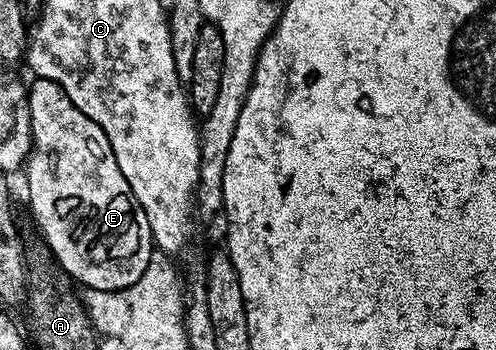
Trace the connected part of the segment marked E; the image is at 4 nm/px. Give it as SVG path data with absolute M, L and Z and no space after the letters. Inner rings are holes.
M35 79L28 88L30 98L30 125L33 145L24 165L26 192L30 195L30 212L46 239L52 255L58 264L86 290L119 292L132 286L148 270L150 257L155 255L156 245L148 218L128 186L128 178L120 174L116 166L116 154L108 142L108 134L88 118L71 102L68 94L56 82Z

